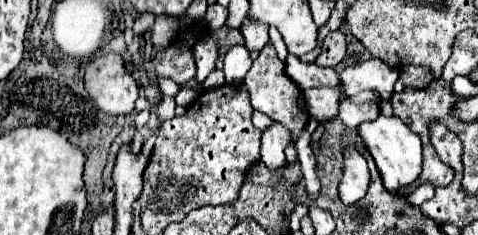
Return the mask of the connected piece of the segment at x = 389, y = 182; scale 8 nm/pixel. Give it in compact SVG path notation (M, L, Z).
M379 115L375 121L359 125L359 133L365 139L369 153L373 155L377 169L381 173L381 179L383 179L383 187L389 193L401 195L401 191L405 187L409 187L411 183L415 183L419 179L419 175L421 175L421 139L399 117Z

